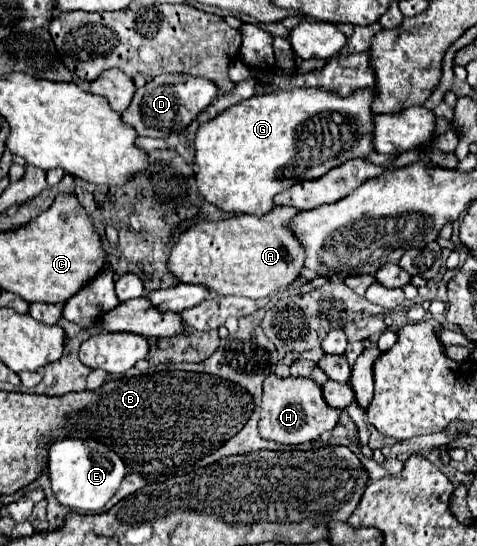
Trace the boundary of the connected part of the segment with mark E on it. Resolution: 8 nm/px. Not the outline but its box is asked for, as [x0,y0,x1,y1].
[48,438,126,514]

